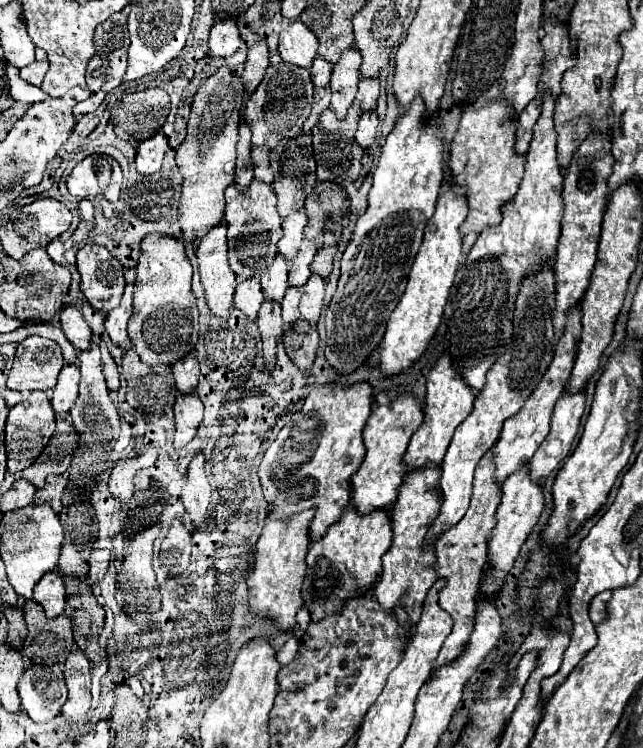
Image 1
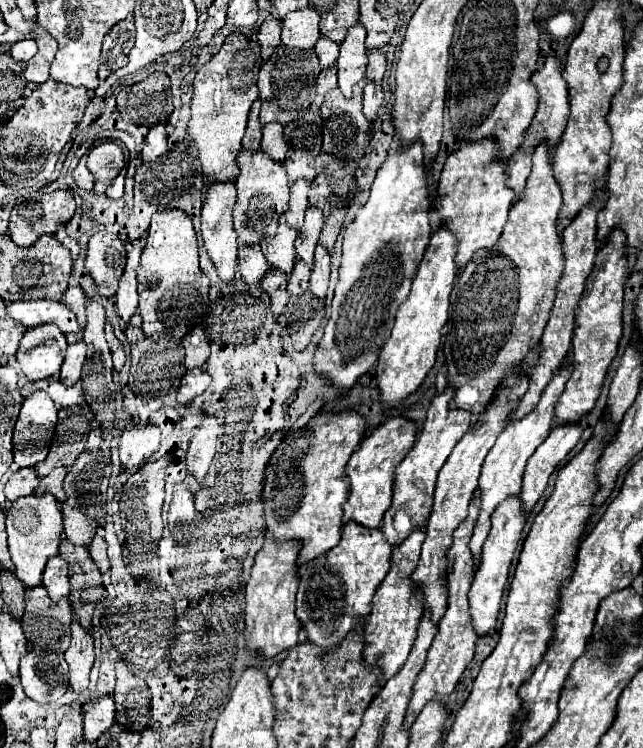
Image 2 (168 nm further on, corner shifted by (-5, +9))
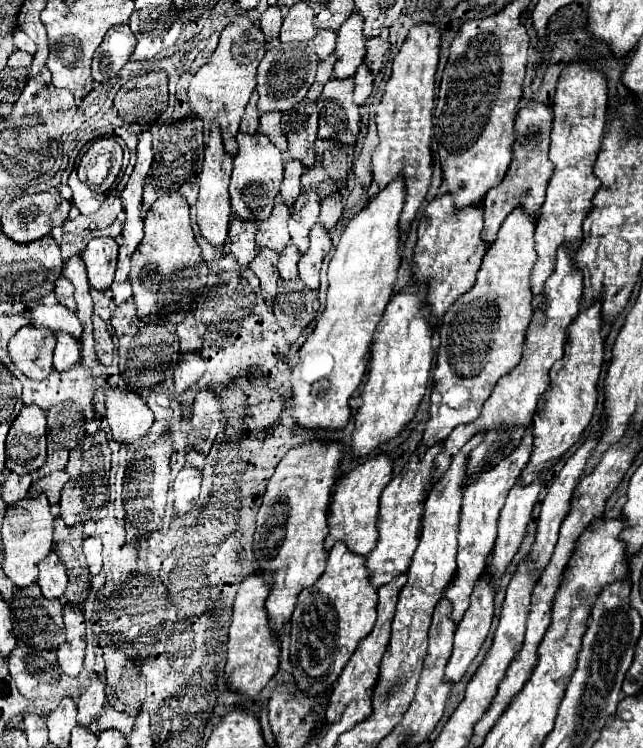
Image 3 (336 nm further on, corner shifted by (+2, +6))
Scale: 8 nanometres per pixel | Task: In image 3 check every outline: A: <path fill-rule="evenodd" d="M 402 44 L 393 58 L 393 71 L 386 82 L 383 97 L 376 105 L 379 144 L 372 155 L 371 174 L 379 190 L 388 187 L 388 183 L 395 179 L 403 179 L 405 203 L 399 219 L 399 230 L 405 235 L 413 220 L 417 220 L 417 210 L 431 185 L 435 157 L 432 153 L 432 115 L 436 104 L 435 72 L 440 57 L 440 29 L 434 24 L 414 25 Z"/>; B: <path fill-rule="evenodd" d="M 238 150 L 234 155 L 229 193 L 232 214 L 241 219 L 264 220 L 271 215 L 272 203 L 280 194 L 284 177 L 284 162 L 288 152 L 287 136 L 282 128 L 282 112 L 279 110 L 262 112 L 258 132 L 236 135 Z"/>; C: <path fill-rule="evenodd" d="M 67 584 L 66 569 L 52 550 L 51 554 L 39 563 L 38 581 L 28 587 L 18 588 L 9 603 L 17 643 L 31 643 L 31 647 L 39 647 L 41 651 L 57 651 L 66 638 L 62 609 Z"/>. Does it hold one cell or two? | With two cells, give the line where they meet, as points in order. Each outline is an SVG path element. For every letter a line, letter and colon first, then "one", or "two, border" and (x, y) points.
A: one
B: two, border (258, 132), (264, 134), (286, 153)
C: two, border (35, 582), (44, 596), (62, 599)

